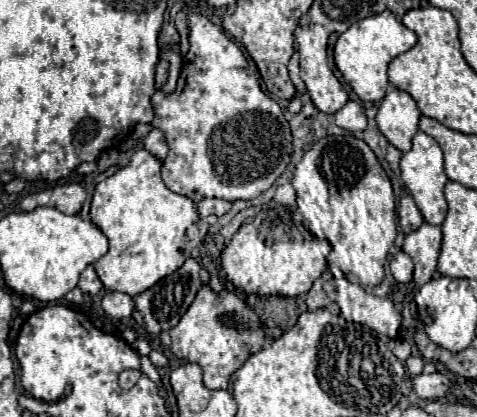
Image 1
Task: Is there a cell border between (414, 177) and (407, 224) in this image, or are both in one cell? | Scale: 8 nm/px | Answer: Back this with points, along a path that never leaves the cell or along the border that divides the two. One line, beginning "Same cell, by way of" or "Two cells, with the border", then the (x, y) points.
Two cells, with the border (408, 194), (414, 199), (414, 202), (416, 203), (416, 206), (420, 209), (420, 212), (422, 213), (422, 216), (424, 217), (425, 221)

